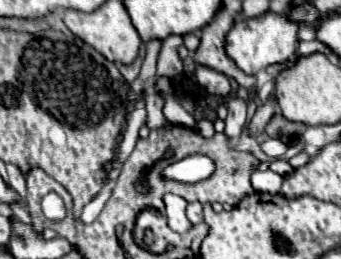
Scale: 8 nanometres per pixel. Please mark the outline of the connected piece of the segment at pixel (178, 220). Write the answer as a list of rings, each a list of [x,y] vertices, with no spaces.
[[[166,194],[164,196],[164,204],[166,204],[166,216],[168,216],[168,226],[174,230],[174,232],[180,232],[180,230],[188,230],[192,224],[190,220],[186,218],[186,212],[184,212],[184,200],[180,196],[172,196],[172,194]]]

